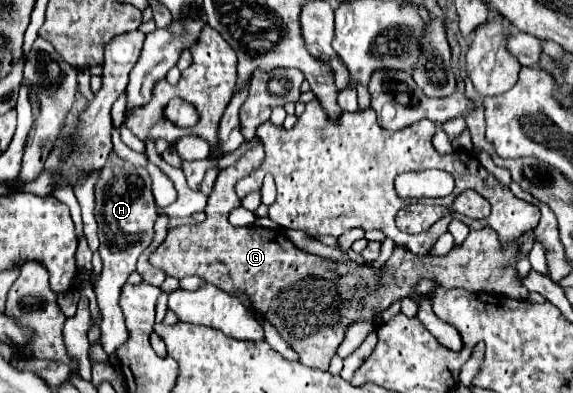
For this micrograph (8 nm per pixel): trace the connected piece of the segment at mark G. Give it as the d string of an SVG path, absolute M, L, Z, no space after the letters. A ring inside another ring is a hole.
M260 145L248 149L232 167L226 167L220 171L214 191L210 193L210 201L208 201L208 217L204 223L200 225L182 225L176 229L168 231L166 241L154 251L152 255L152 265L162 269L166 275L182 279L188 275L198 275L204 281L216 285L218 289L236 295L246 307L250 307L252 311L256 311L258 315L262 315L266 321L270 321L278 333L292 345L292 349L300 355L300 363L314 367L314 369L322 369L328 371L330 359L334 357L338 345L344 339L344 331L350 323L362 321L362 319L374 319L380 311L388 309L394 301L402 299L402 297L410 297L416 303L420 303L424 297L432 297L422 295L416 291L418 281L422 279L432 279L436 281L436 287L444 287L444 289L456 289L462 287L466 291L474 291L474 293L496 293L496 295L506 295L512 299L528 299L528 291L526 287L522 287L522 281L516 277L516 267L514 267L514 259L518 253L518 245L510 243L502 249L502 245L498 243L498 235L494 229L486 227L480 231L470 231L468 239L464 241L462 247L454 247L448 255L444 257L432 257L432 255L417 256L404 247L397 246L396 255L391 255L386 262L386 267L382 273L376 273L370 265L356 265L354 261L348 263L334 263L334 261L326 261L318 255L306 253L302 249L298 249L292 241L288 241L282 233L272 231L272 229L262 229L262 227L234 227L228 223L228 216L234 207L240 205L240 197L234 191L234 185L240 177L250 175L258 163L264 159L264 149ZM294 289L294 295L284 295L284 291Z

